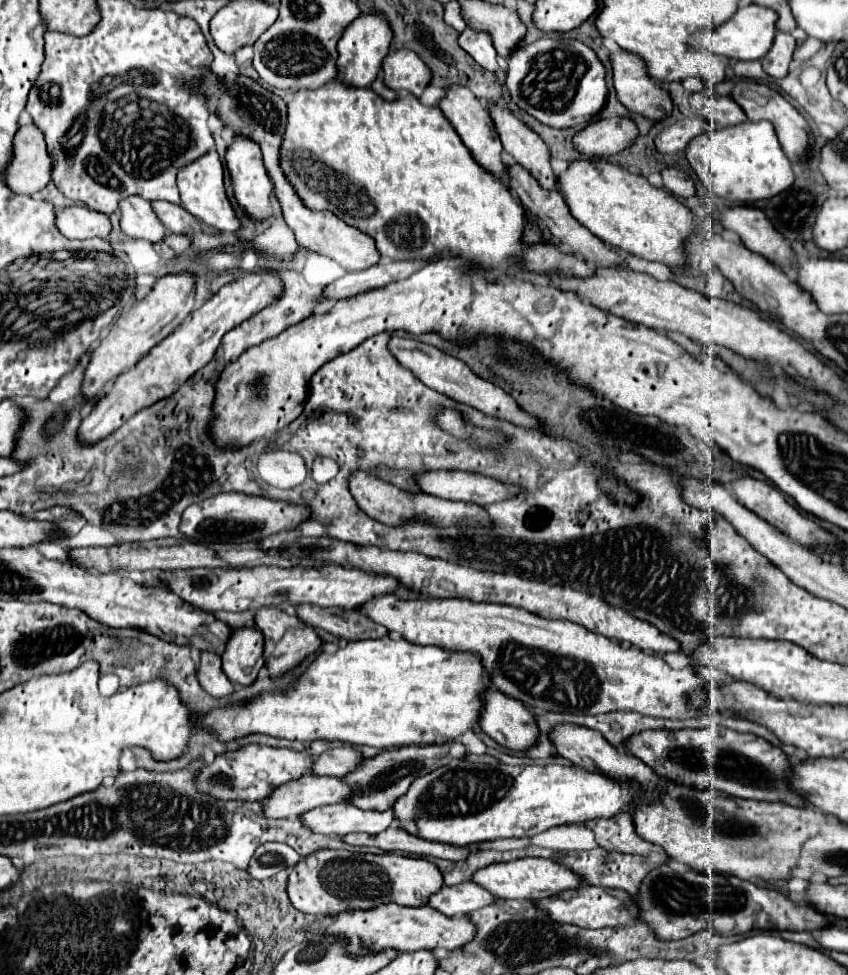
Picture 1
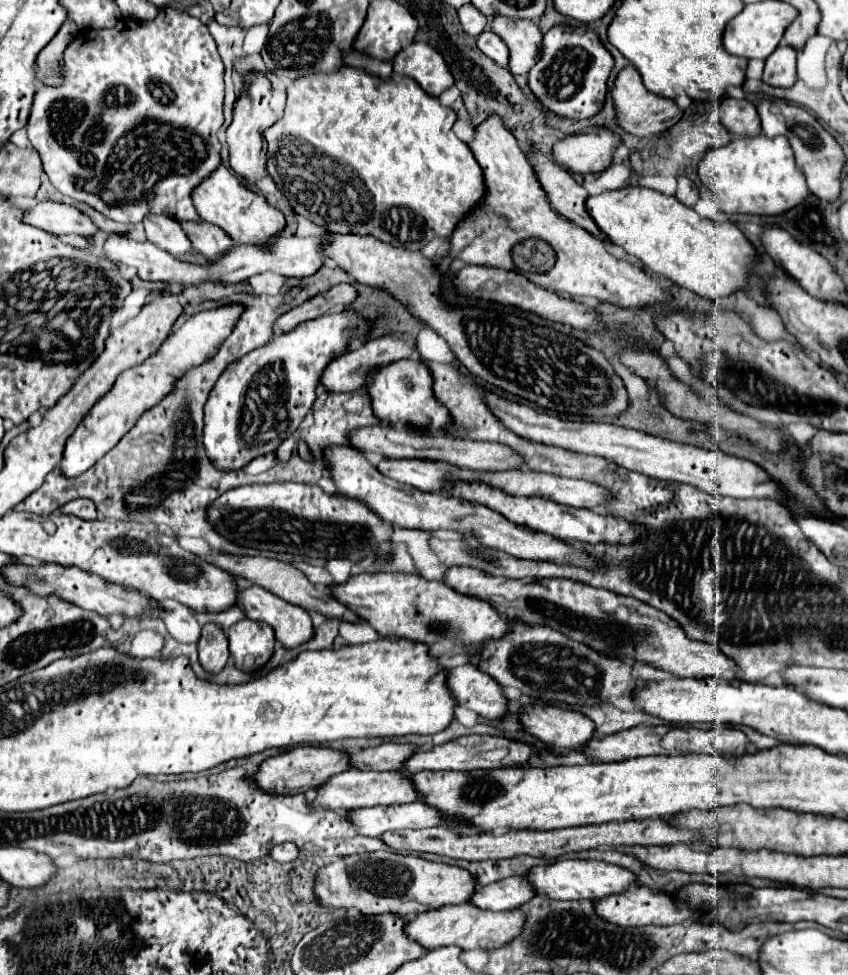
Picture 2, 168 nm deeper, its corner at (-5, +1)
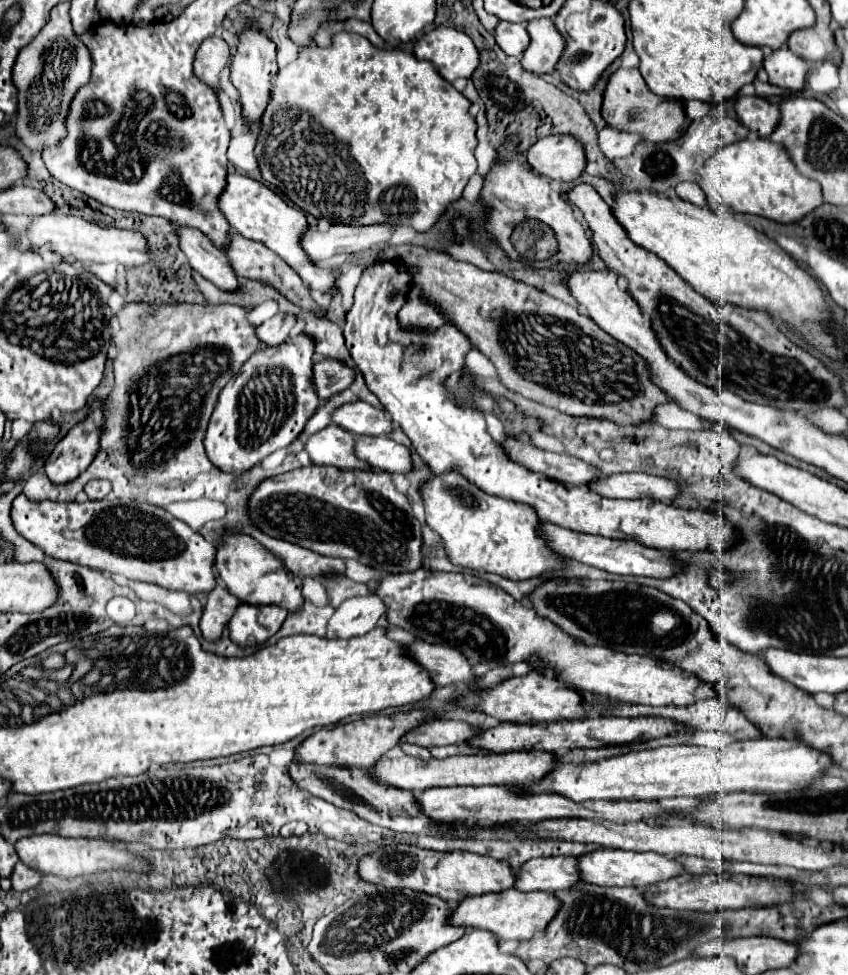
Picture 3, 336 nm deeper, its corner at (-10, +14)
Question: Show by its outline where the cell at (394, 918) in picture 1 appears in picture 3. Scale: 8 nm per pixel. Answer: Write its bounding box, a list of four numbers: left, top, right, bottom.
[452,889,562,941]

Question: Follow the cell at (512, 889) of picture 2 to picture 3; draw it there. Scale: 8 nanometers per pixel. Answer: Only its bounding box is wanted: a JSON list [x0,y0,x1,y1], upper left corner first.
[516,857,580,891]

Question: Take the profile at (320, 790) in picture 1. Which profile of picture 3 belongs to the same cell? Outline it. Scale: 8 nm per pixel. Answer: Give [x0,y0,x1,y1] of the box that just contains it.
[374,751,556,791]

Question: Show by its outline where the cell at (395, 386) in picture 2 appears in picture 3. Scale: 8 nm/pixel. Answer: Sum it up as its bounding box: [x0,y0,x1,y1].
[346,261,738,553]

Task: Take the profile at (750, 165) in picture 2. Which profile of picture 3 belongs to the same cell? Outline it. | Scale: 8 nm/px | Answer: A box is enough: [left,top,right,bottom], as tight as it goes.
[698,135,824,225]

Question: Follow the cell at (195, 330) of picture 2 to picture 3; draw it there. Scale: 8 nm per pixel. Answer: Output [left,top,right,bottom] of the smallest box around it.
[46,403,104,485]

